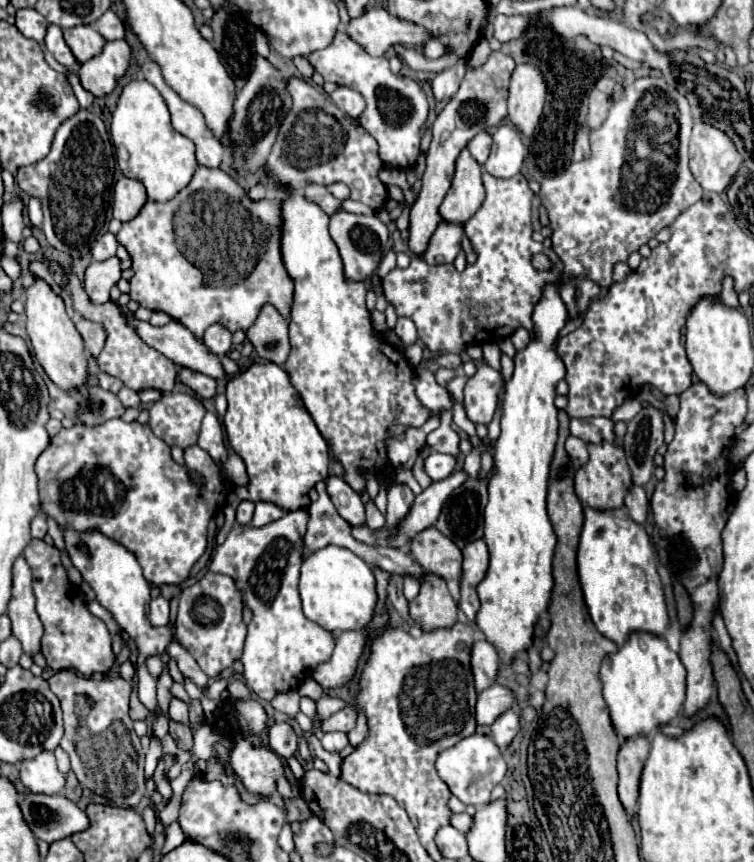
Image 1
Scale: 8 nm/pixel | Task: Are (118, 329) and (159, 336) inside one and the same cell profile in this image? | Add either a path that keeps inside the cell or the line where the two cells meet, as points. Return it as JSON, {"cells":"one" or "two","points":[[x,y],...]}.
{"cells":"two","points":[[119,306],[120,313],[127,319],[129,326],[135,329],[140,339],[156,349],[156,351],[162,353],[162,355],[168,357],[179,368]]}

